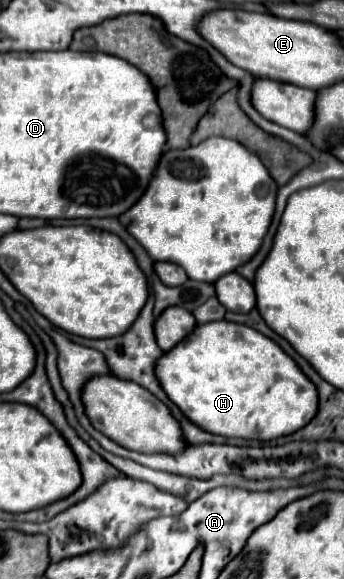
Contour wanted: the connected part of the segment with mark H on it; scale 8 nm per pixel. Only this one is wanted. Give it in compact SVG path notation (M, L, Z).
M228 320L196 324L180 346L156 362L156 378L190 422L226 438L274 440L306 426L318 410L316 388L282 348L258 330Z

